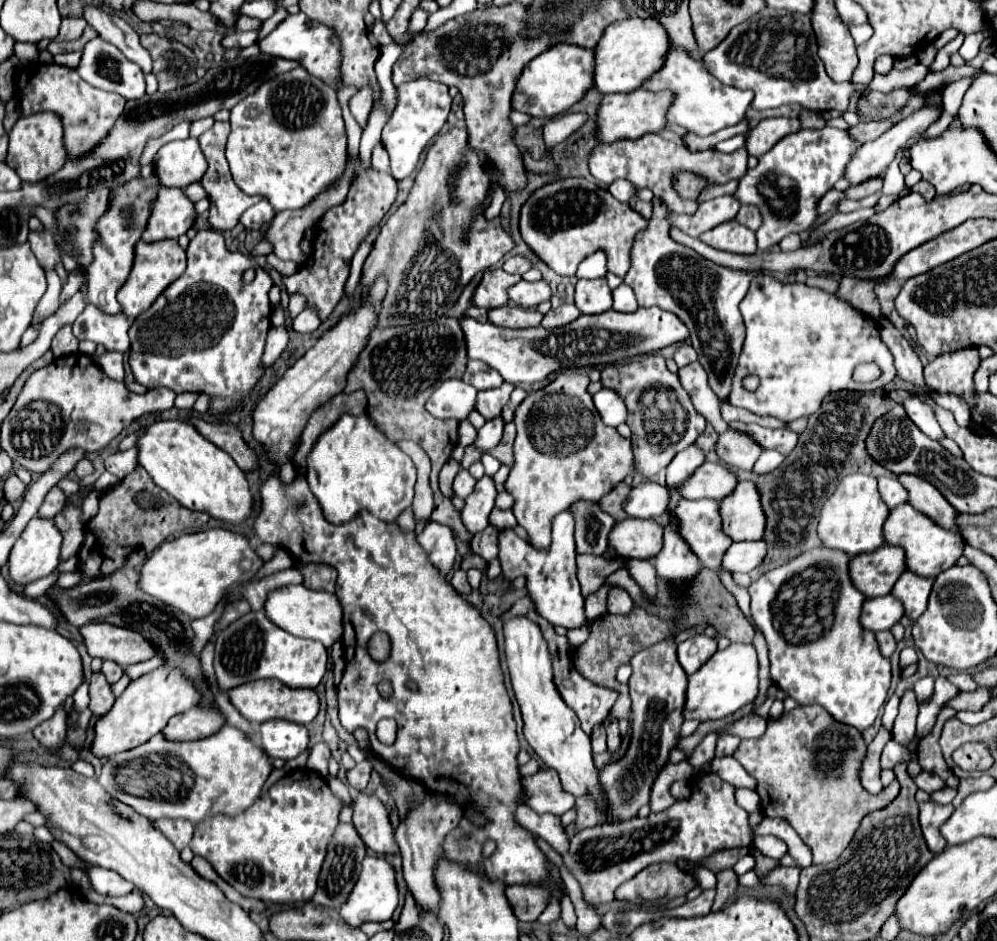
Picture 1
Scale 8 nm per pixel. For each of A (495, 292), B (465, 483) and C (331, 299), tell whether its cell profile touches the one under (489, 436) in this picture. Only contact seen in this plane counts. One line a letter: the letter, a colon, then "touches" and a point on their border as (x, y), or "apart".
A: apart
B: apart
C: apart

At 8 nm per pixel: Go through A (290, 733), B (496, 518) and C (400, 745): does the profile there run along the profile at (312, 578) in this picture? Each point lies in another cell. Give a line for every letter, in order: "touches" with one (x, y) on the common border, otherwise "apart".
A: apart
B: apart
C: touches (324, 564)

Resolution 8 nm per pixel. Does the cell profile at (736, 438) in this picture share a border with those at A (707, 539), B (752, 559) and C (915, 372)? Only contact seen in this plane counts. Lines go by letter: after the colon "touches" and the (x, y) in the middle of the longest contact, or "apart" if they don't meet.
A: apart
B: apart
C: apart

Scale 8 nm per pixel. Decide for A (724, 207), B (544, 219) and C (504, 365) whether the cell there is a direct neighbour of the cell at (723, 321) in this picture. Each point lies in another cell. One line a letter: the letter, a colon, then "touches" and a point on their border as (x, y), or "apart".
A: touches (670, 221)
B: touches (632, 247)
C: touches (674, 314)

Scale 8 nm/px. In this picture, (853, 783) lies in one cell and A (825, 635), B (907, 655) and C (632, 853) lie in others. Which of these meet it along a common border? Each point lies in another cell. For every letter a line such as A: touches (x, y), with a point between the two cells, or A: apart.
A: touches (832, 715)
B: apart
C: touches (793, 831)

